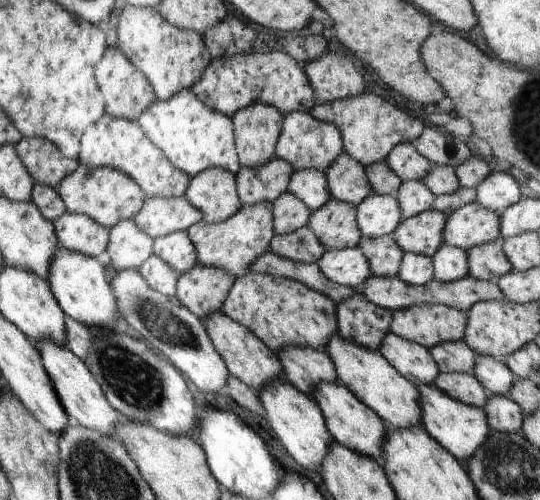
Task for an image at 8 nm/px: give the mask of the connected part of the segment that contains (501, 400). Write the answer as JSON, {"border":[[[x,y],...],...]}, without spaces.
{"border":[[[489,394],[483,411],[490,430],[503,433],[520,432],[524,415],[522,409],[511,398]]]}

